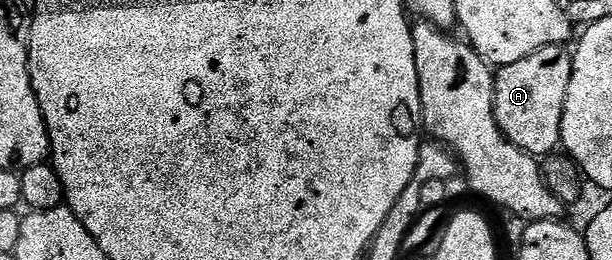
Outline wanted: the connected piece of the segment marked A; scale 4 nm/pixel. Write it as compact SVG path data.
M548 45L519 59L519 63L496 70L493 114L498 129L511 144L538 159L550 156L561 145L563 107L567 103L567 87L571 87L572 70L573 55L565 45Z

